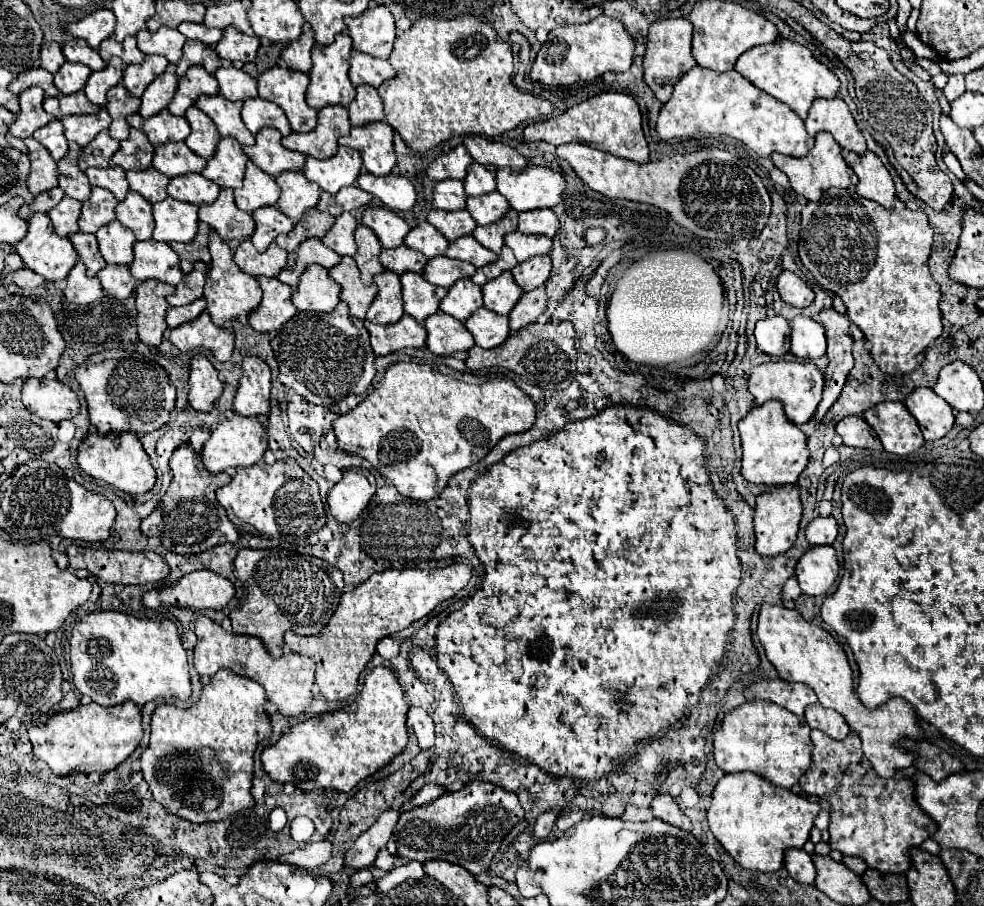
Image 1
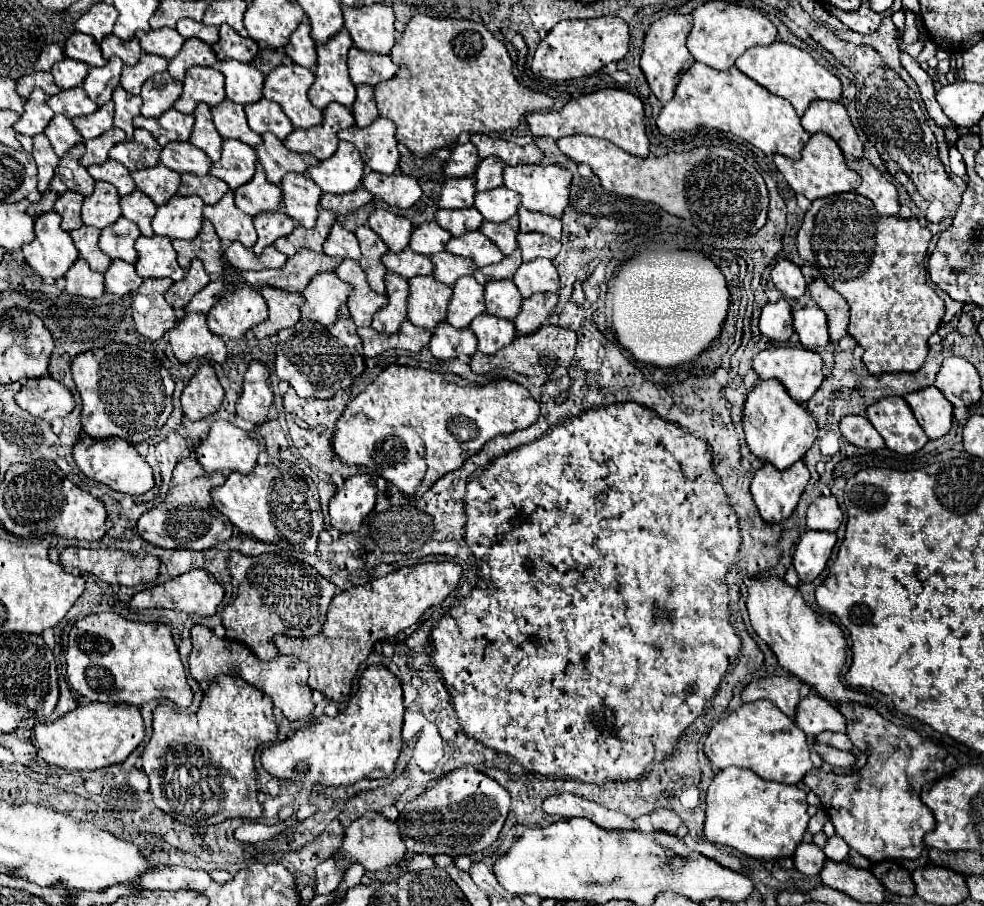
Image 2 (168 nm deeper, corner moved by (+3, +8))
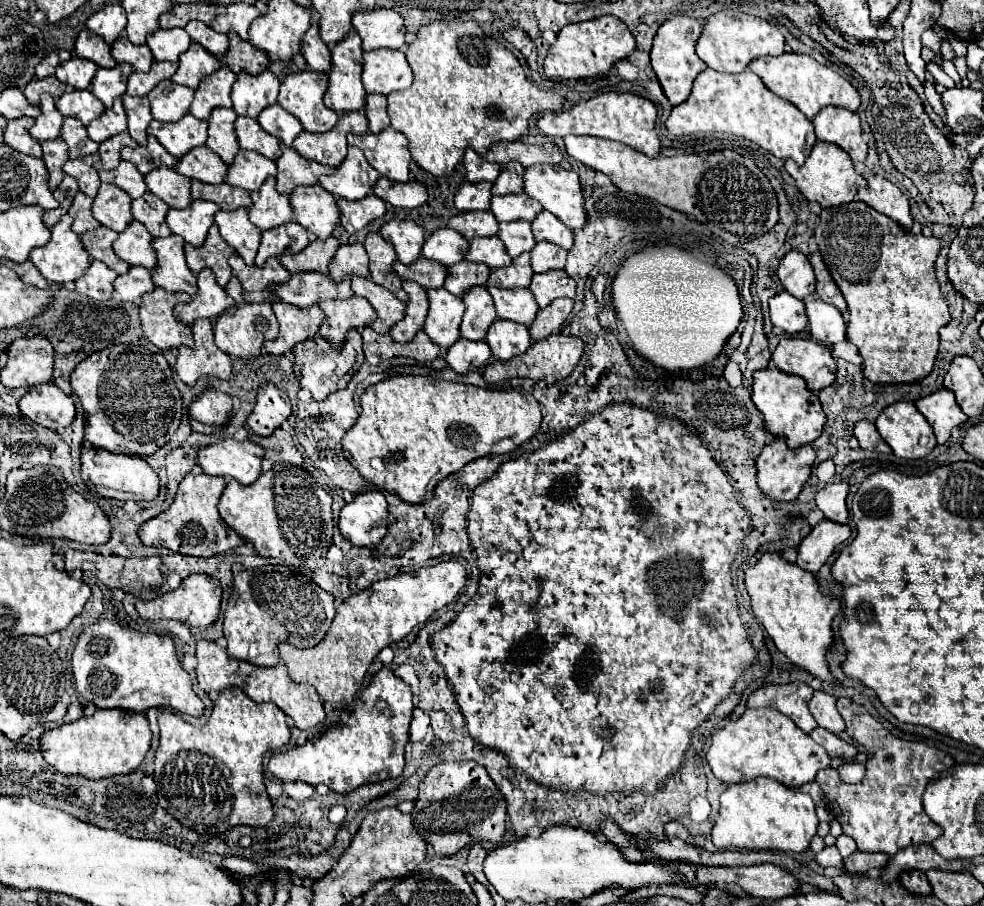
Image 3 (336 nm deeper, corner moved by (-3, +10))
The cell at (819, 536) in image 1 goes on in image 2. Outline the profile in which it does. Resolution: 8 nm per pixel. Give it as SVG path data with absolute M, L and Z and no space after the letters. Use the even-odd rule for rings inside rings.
M818 497L808 507L808 529L812 531L836 531L842 523L842 511L836 503L836 497Z

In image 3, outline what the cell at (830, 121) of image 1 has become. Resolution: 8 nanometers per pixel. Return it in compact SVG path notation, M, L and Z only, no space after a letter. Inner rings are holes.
M826 107L814 117L818 141L826 141L844 149L852 161L866 159L866 143L862 139L862 127L858 113L844 111L840 107Z

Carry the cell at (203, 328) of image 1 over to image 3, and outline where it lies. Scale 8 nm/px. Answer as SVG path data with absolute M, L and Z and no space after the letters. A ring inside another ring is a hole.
M198 319L198 323L192 325L192 331L194 331L194 343L196 343L194 349L188 349L188 347L178 349L178 361L176 361L178 377L188 387L192 387L194 381L198 381L202 375L228 379L230 357L216 347L212 323L208 319Z

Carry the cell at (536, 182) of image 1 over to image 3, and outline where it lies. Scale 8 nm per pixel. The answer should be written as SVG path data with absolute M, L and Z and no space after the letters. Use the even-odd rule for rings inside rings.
M534 165L528 167L524 173L524 191L536 199L546 211L556 215L566 227L582 229L586 225L586 211L584 211L584 197L580 189L578 175L574 171L566 171L562 167L548 167L548 165Z

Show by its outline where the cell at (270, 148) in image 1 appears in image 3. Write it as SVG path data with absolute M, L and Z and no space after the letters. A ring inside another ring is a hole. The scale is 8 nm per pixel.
M292 147L282 149L282 157L276 161L278 175L276 175L276 189L282 195L290 195L300 185L316 185L320 175L332 175L334 167L320 165L316 161L308 161L300 157Z

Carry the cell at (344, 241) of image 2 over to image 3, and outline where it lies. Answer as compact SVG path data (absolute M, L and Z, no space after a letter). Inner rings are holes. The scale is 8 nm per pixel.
M360 243L354 245L342 245L336 251L336 259L332 259L332 271L330 279L334 283L340 283L346 275L348 277L368 277L368 255Z

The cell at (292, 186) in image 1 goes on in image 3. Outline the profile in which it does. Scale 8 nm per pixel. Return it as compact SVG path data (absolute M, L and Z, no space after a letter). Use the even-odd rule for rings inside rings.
M320 185L298 187L290 195L296 223L310 231L318 239L328 239L340 221L340 209L336 199L328 195Z

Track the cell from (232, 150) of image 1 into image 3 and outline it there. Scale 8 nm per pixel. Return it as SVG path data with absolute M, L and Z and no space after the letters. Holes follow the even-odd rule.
M240 151L234 163L228 167L226 183L232 187L240 187L246 191L256 191L266 177L276 175L276 163L264 159L264 155L256 155L254 151Z

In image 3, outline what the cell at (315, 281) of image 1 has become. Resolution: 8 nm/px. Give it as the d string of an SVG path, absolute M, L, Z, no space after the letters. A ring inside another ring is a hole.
M360 297L346 299L346 301L340 299L324 301L320 303L320 309L328 317L328 323L324 323L320 335L324 335L324 339L336 349L344 345L348 331L352 329L362 331L364 327L376 321L376 311L372 311L372 305Z

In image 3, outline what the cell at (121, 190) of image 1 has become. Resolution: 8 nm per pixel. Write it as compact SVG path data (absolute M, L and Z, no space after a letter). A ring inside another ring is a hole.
M120 161L120 165L112 171L100 171L100 179L102 183L112 183L124 189L132 199L138 199L148 191L144 175L128 161Z

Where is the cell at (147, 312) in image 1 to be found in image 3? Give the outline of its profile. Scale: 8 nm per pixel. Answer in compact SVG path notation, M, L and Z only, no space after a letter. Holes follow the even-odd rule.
M156 287L156 291L144 295L140 303L142 331L148 337L148 341L162 351L180 345L194 345L192 329L184 327L182 323L176 323L174 319L174 305L180 303L180 299L184 297L188 295L168 295L164 289Z

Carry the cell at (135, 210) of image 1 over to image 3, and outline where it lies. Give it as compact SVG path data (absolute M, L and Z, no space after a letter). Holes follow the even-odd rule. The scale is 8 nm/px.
M144 193L140 199L132 201L132 215L136 221L140 221L152 237L168 237L172 231L166 225L166 213L168 205L158 199L154 193Z

